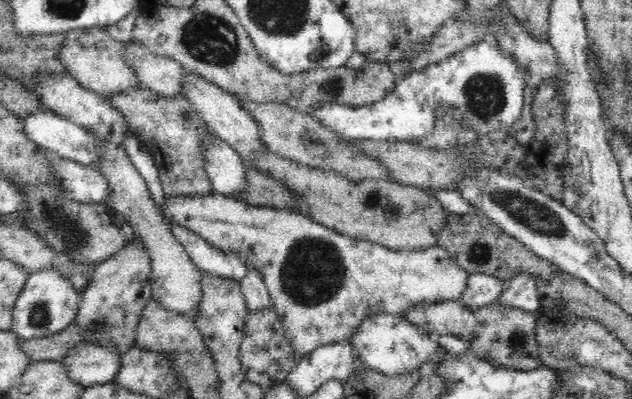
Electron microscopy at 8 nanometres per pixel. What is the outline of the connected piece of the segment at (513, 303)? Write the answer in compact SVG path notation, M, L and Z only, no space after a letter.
M519 274L517 278L506 284L498 303L504 307L513 307L534 313L540 306L536 276Z

